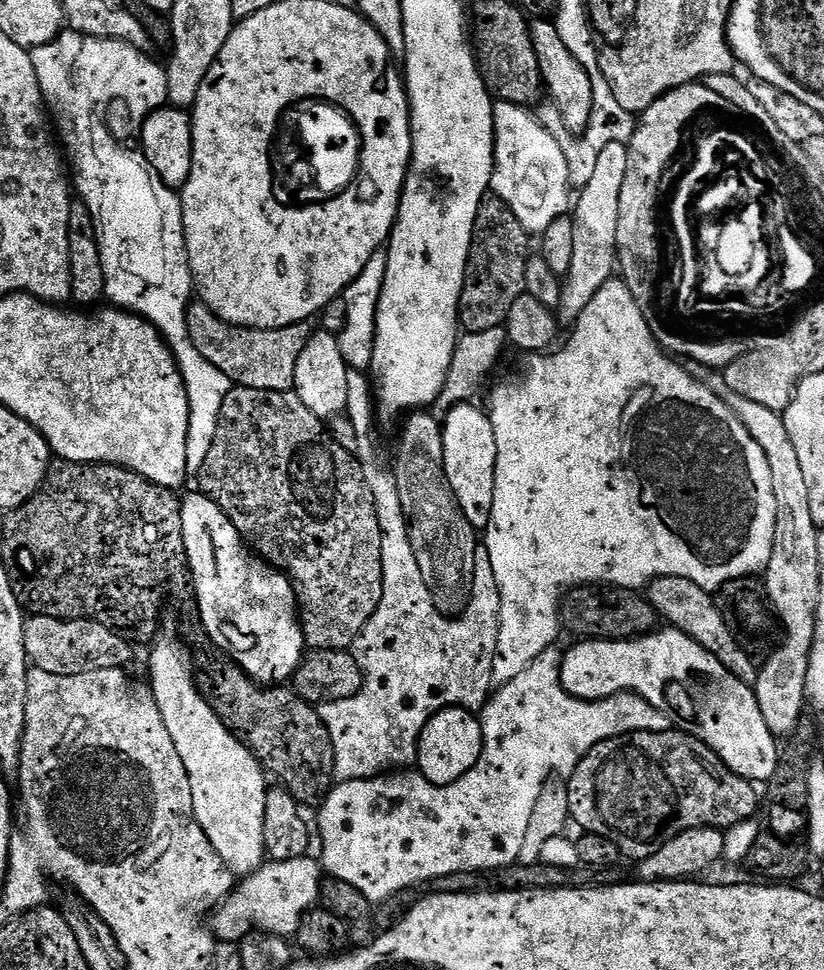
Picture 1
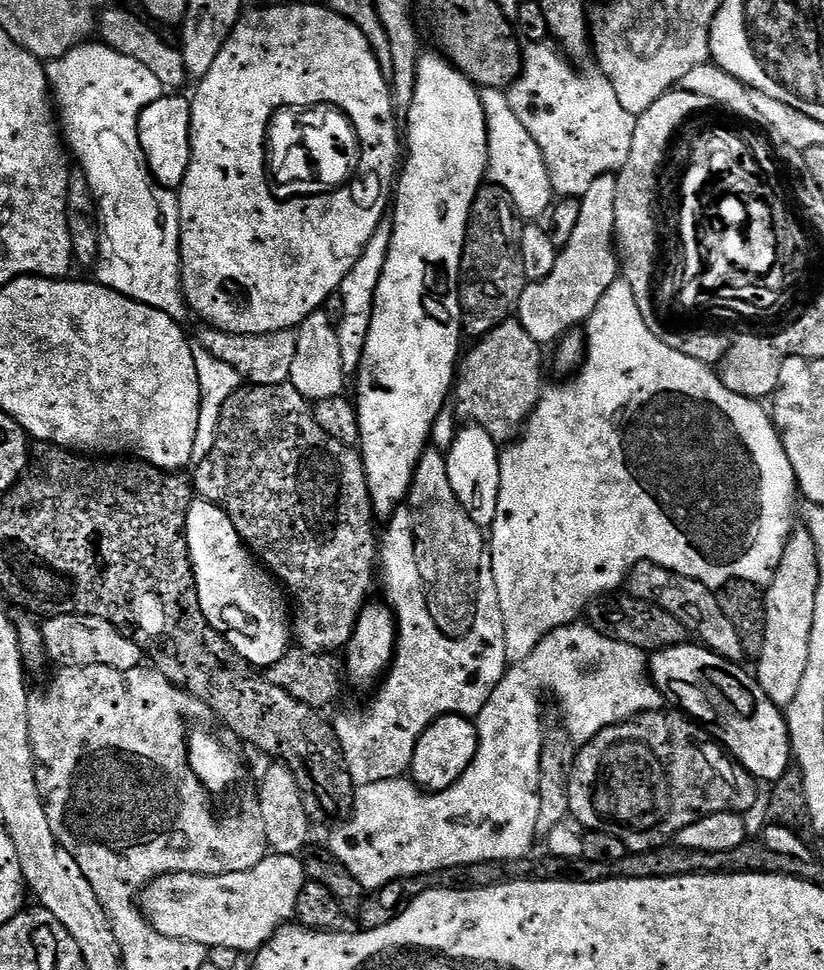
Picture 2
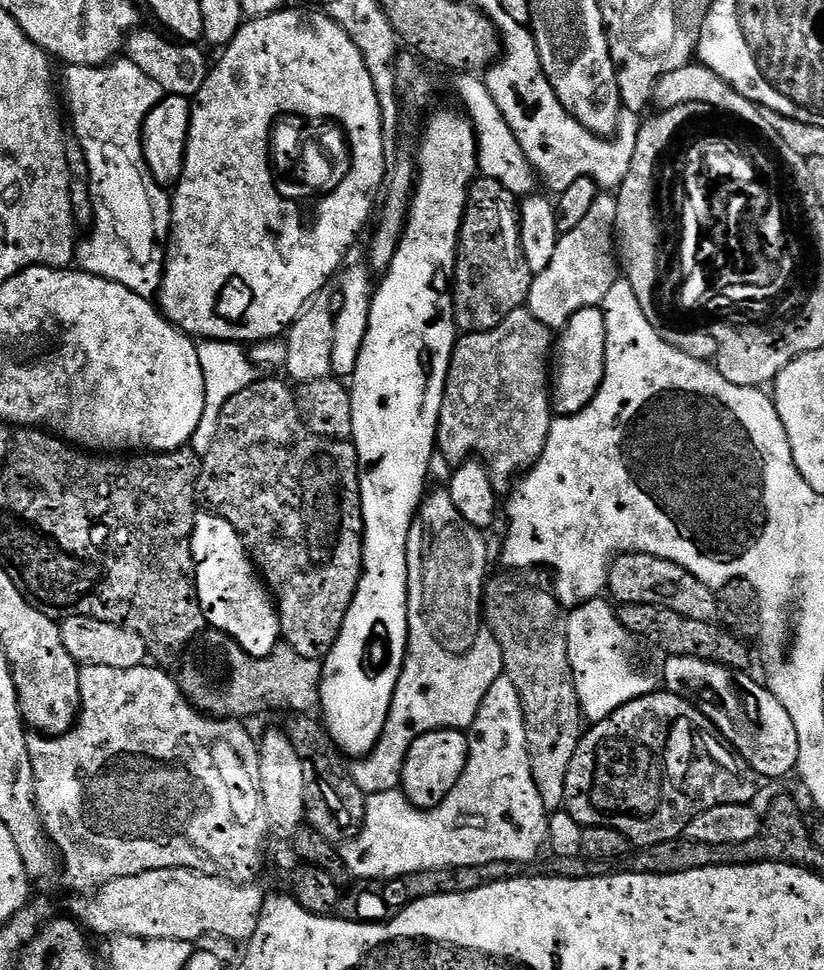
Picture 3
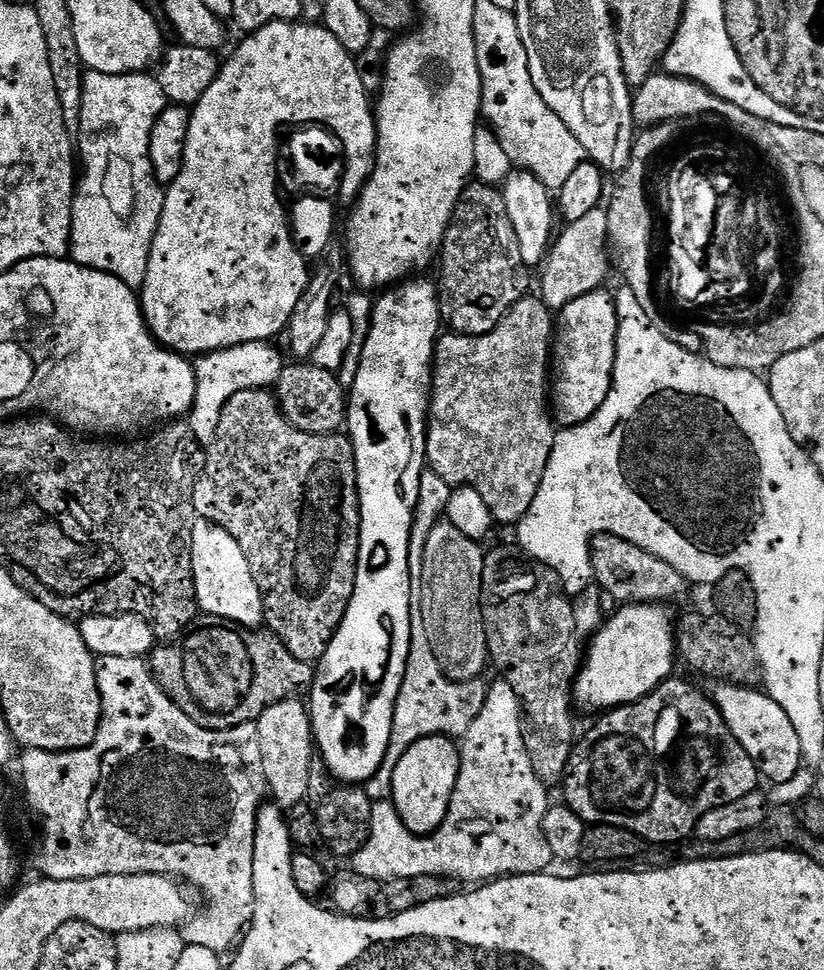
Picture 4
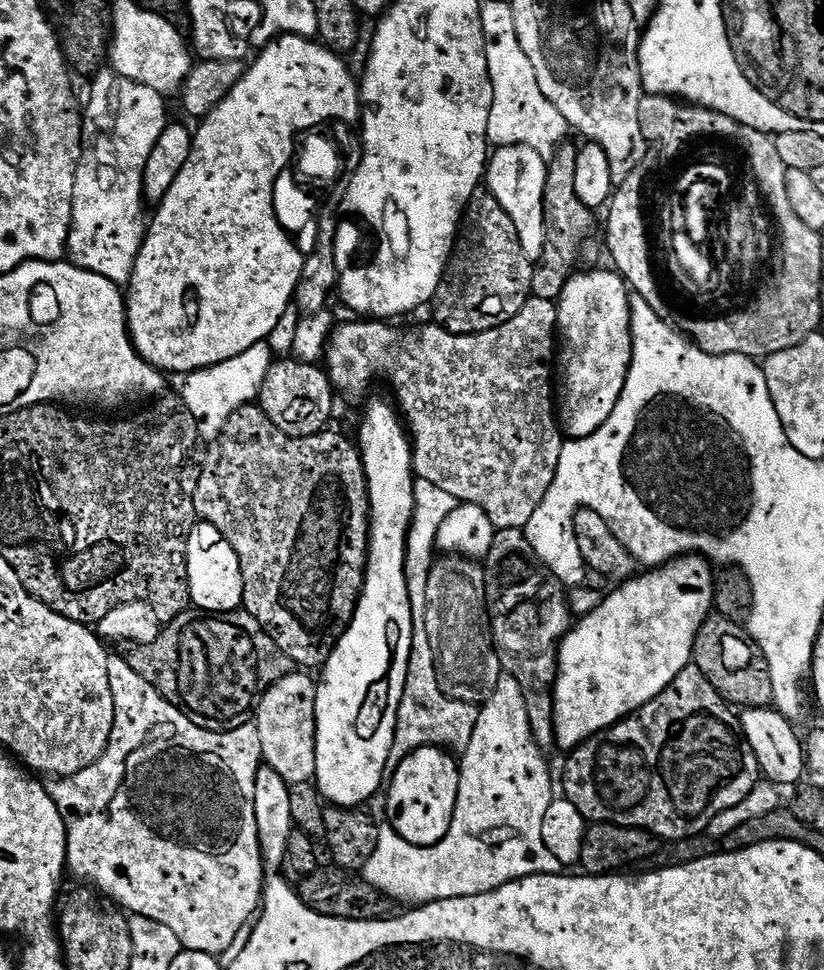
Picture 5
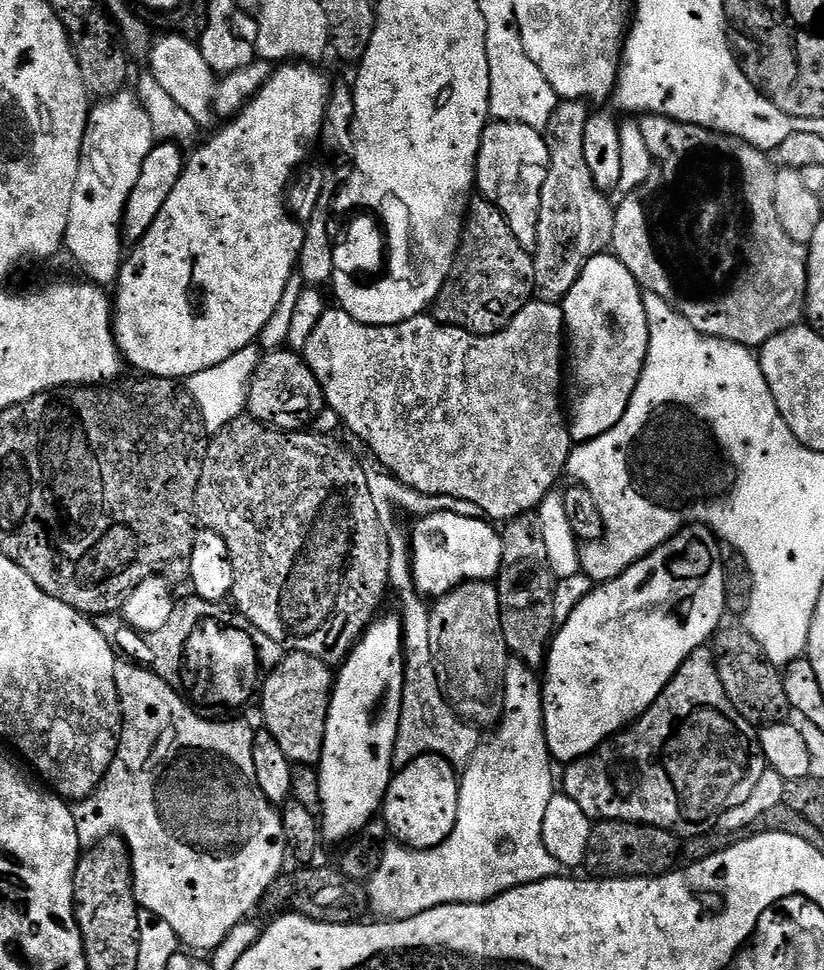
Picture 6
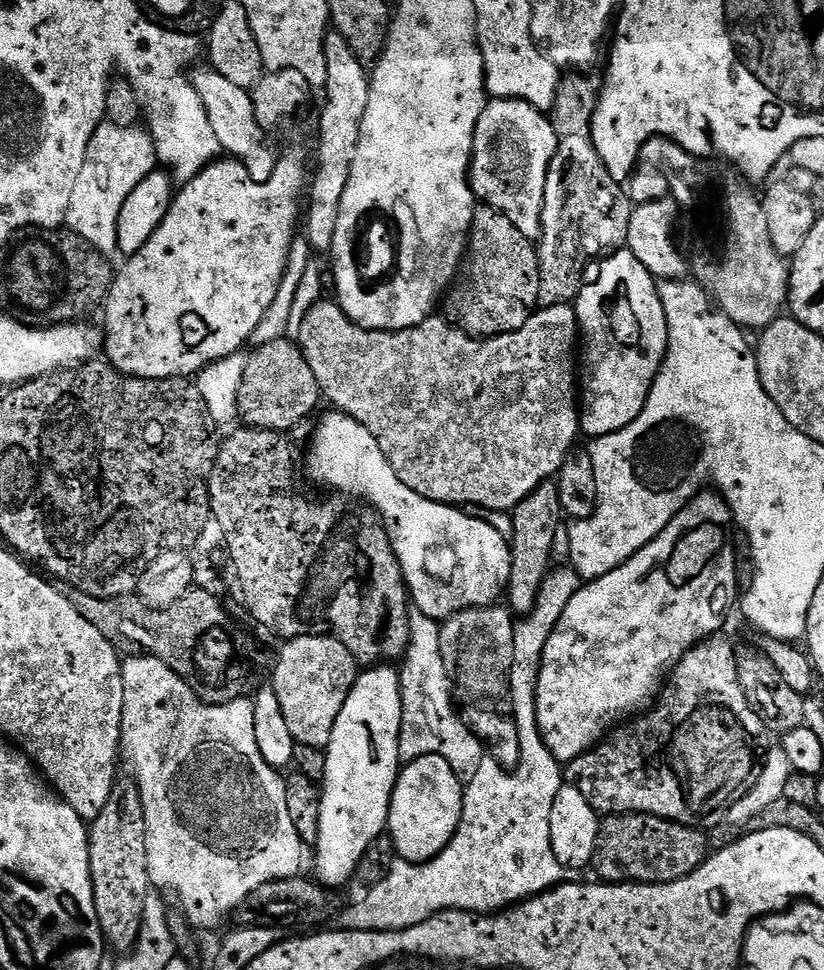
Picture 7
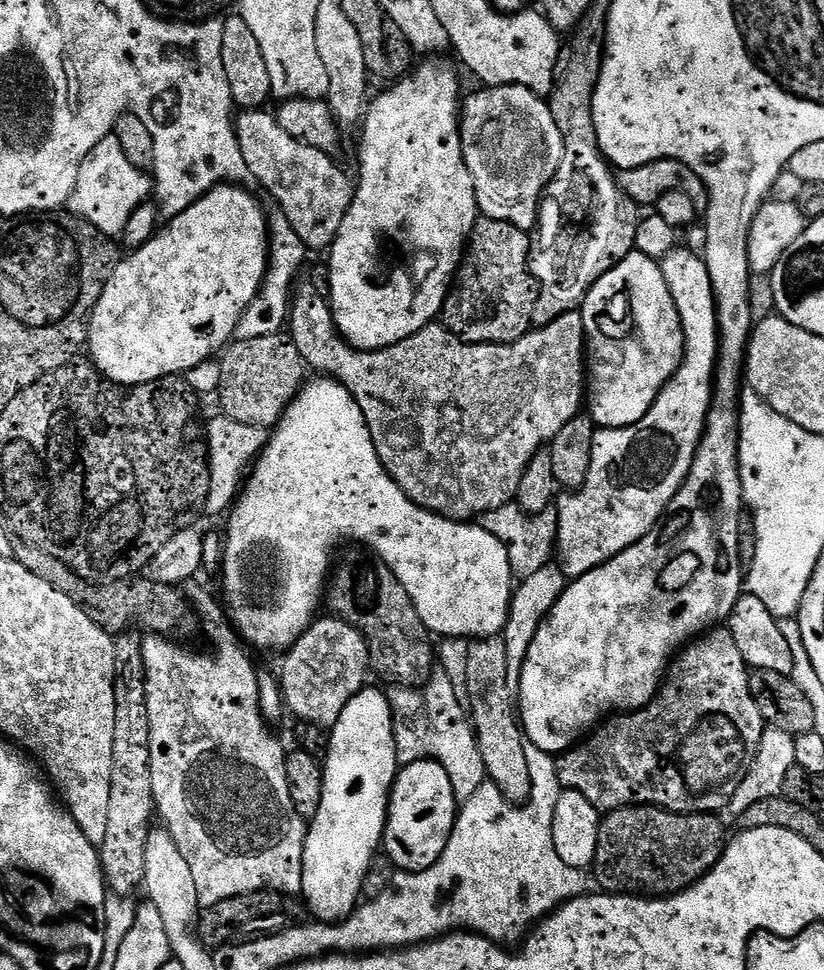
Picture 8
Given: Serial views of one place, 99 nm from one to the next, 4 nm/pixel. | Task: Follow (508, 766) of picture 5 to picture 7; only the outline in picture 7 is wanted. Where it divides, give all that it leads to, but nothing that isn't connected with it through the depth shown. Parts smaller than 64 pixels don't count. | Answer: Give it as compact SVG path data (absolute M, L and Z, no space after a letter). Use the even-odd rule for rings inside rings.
M571 566L553 567L544 577L534 606L523 618L515 621L514 630L514 662L510 666L506 695L512 699L511 719L516 722L520 739L520 761L515 768L504 768L491 758L481 760L480 765L472 773L464 790L462 818L454 838L438 855L425 864L412 864L399 858L389 863L382 882L367 889L364 897L353 908L341 911L341 929L349 932L397 932L410 926L418 926L440 912L474 912L477 914L495 914L522 900L529 900L540 892L546 892L563 884L569 879L570 872L559 864L551 848L553 840L550 834L550 810L555 795L566 784L562 775L562 764L553 758L536 721L536 679L540 673L540 663L546 642L558 622L562 618L562 610L578 594L582 586L580 575Z

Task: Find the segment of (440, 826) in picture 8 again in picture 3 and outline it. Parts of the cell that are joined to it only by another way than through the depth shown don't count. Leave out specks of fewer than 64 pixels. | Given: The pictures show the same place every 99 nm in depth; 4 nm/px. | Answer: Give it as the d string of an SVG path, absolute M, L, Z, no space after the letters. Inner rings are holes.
M443 728L430 734L422 734L410 746L404 759L404 769L400 779L400 788L405 798L415 808L433 808L438 806L458 786L458 778L462 778L462 770L466 770L468 761L468 738L459 728Z

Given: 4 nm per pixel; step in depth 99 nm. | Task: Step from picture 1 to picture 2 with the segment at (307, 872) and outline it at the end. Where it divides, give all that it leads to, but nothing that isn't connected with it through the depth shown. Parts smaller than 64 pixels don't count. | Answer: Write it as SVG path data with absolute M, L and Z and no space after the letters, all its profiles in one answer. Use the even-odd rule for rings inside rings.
M265 856L258 866L248 872L231 872L221 876L199 876L189 872L175 872L159 876L141 891L138 904L153 929L166 938L201 944L204 948L228 948L239 954L255 954L266 941L296 915L296 907L306 883L306 864L300 856Z

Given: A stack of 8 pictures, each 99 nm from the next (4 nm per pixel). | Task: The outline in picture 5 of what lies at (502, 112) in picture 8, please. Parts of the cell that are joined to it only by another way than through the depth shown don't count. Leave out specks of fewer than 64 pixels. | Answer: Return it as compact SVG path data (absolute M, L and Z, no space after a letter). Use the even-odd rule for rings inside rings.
M506 146L496 148L488 157L486 169L486 187L489 192L502 202L502 210L510 214L510 222L514 222L514 230L518 230L518 242L522 242L522 250L526 258L539 262L546 250L546 222L544 221L544 195L546 194L546 178L548 177L549 161L540 156L530 146Z

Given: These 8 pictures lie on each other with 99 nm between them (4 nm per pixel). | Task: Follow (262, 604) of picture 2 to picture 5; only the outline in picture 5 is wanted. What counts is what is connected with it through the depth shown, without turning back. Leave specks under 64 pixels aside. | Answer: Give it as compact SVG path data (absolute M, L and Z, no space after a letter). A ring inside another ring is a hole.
M198 522L192 527L188 539L188 589L192 595L191 603L202 612L235 612L244 603L242 586L242 566L234 546L226 542L218 526Z

